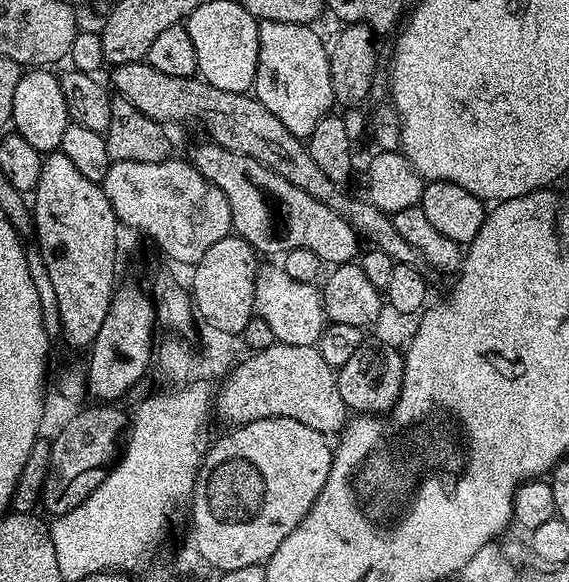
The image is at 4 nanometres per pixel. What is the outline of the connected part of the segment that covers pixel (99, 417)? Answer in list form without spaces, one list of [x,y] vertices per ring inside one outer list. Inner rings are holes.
[[[114,403],[91,405],[91,409],[82,409],[75,417],[68,418],[66,426],[50,441],[50,476],[44,479],[40,505],[43,510],[46,508],[50,512],[51,518],[62,517],[80,503],[84,503],[84,499],[88,499],[88,495],[96,491],[96,487],[100,487],[100,483],[123,452],[128,432],[127,410],[117,409],[119,406]]]

